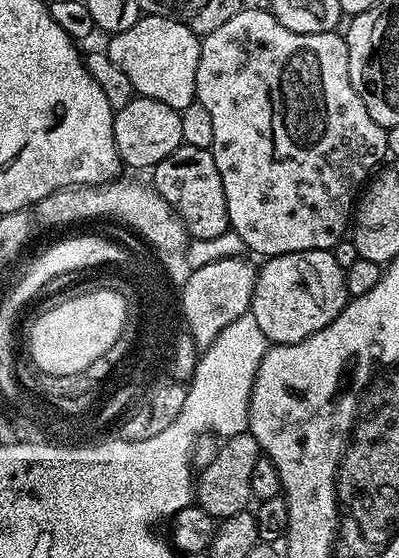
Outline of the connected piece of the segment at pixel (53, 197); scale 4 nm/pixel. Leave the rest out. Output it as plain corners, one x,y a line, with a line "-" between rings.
113,180
103,186
67,186
50,192
34,207
34,218
44,226
68,226
71,222
84,222
87,218
117,218
132,230
137,230
156,250
180,250
189,245
190,235
184,221
162,200
151,185
140,182

